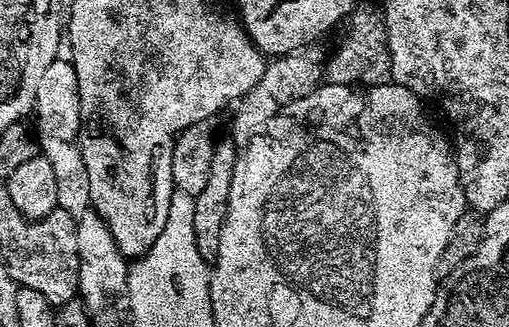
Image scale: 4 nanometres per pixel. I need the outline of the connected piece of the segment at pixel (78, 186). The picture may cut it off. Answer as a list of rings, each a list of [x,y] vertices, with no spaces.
[[[58,57],[52,63],[52,69],[42,75],[39,81],[38,93],[36,94],[36,105],[34,108],[36,118],[38,117],[38,131],[36,127],[36,139],[43,158],[50,161],[54,169],[55,179],[58,181],[58,209],[71,213],[73,217],[82,217],[87,214],[91,206],[89,197],[89,173],[86,171],[85,163],[82,161],[79,146],[79,132],[81,124],[80,95],[77,92],[76,72],[71,62],[64,57]]]

